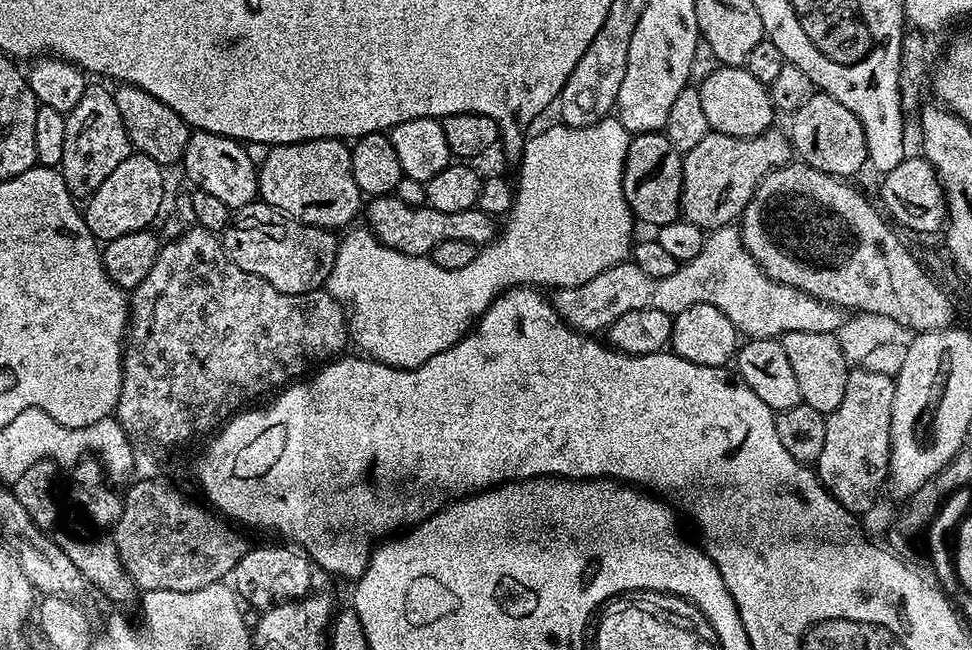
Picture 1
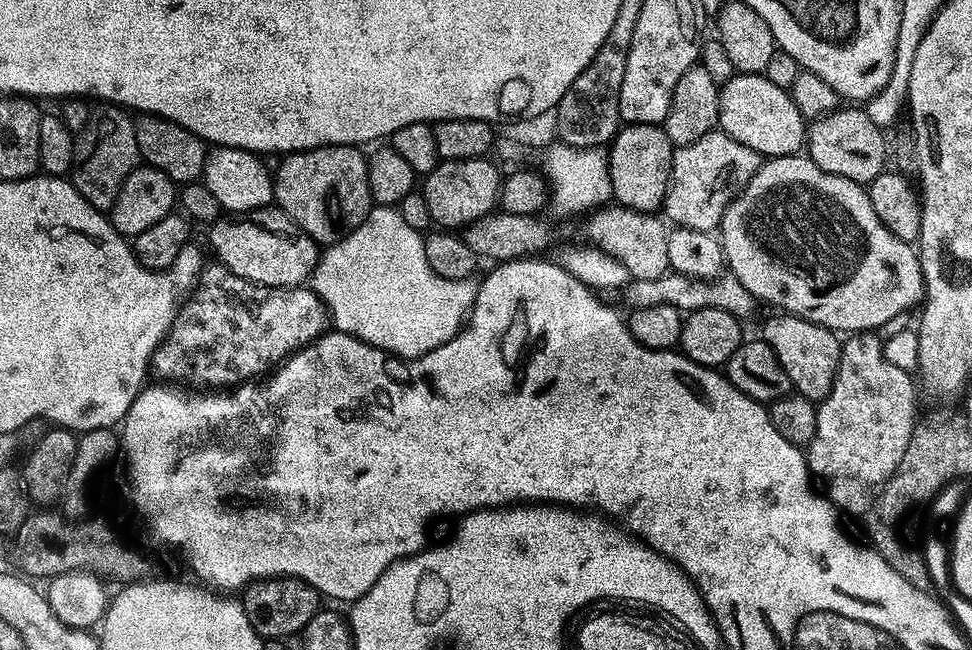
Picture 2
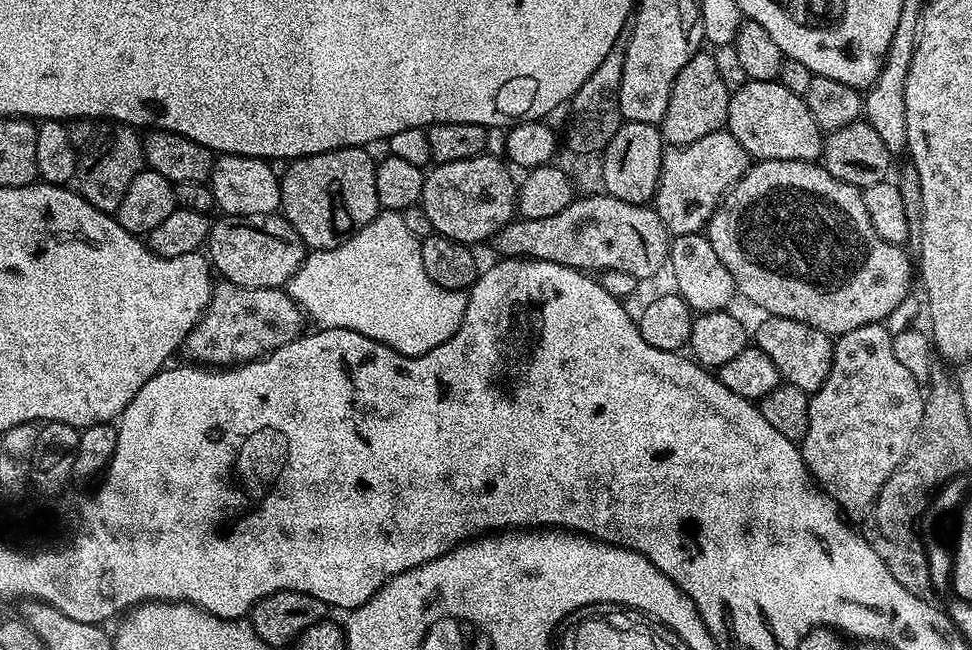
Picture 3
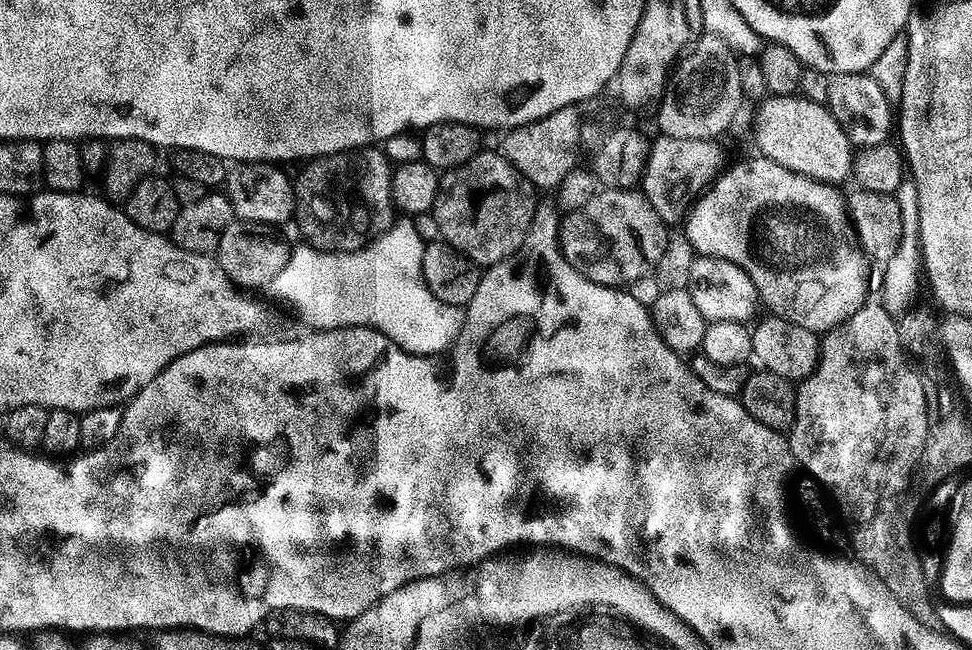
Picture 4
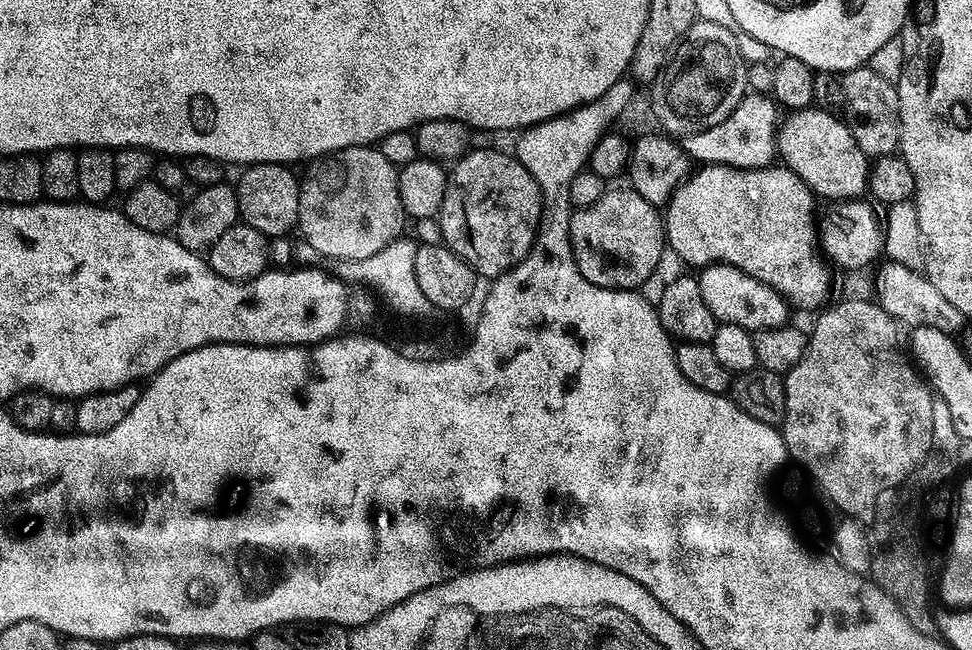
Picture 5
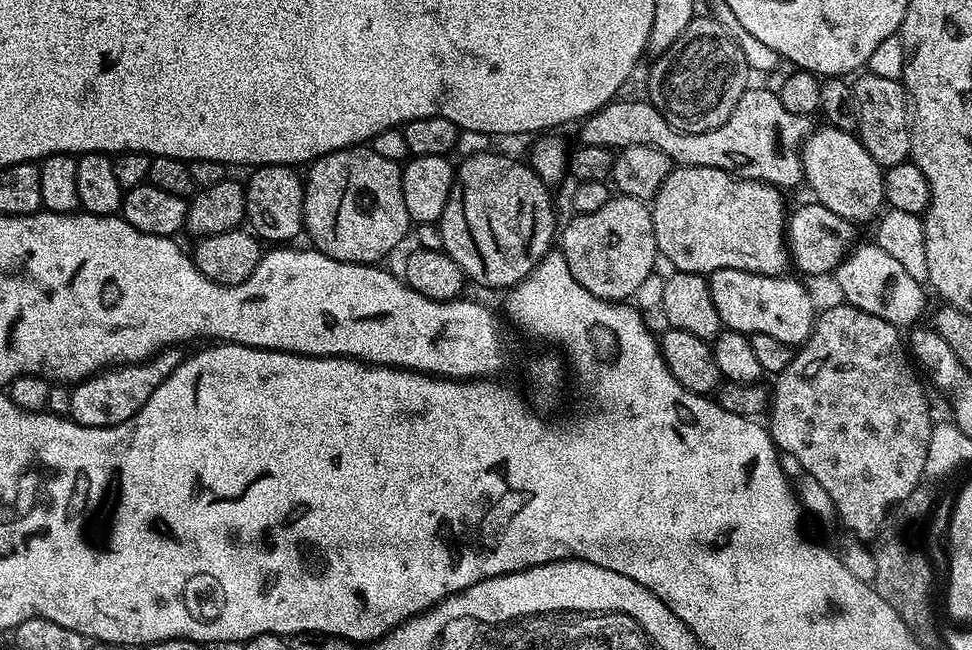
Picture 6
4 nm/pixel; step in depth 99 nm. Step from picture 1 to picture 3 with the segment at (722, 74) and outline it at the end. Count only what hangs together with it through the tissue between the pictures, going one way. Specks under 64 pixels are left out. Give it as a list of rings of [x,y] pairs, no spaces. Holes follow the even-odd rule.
[[[779,79],[748,80],[728,98],[727,131],[757,161],[821,159],[824,150],[822,129],[814,122],[814,114],[806,106],[803,96],[786,90]]]

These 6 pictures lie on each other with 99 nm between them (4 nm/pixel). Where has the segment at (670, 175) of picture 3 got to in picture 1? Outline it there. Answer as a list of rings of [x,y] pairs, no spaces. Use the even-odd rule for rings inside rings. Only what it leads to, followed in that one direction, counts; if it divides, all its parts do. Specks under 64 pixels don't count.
[[[769,130],[758,134],[757,136],[727,136],[721,132],[709,131],[709,134],[706,138],[702,138],[702,142],[698,142],[698,146],[694,146],[694,150],[683,153],[684,157],[684,173],[682,174],[682,194],[680,195],[680,210],[683,216],[683,219],[690,221],[694,226],[703,228],[705,230],[715,230],[717,228],[727,228],[733,222],[739,221],[740,217],[744,214],[745,206],[750,202],[750,198],[754,194],[754,190],[762,181],[769,176],[774,170],[778,170],[783,164],[789,163],[793,159],[794,153],[792,151],[792,141],[787,135],[784,136],[777,130]]]

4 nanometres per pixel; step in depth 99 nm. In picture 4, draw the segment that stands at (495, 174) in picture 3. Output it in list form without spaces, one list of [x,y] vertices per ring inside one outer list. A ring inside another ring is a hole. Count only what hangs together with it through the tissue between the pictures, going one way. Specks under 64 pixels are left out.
[[[481,150],[470,162],[457,168],[447,169],[440,176],[436,201],[432,207],[431,219],[436,219],[439,239],[446,241],[454,250],[470,258],[477,266],[491,266],[513,256],[524,245],[526,234],[532,225],[538,203],[537,189],[499,151]]]

